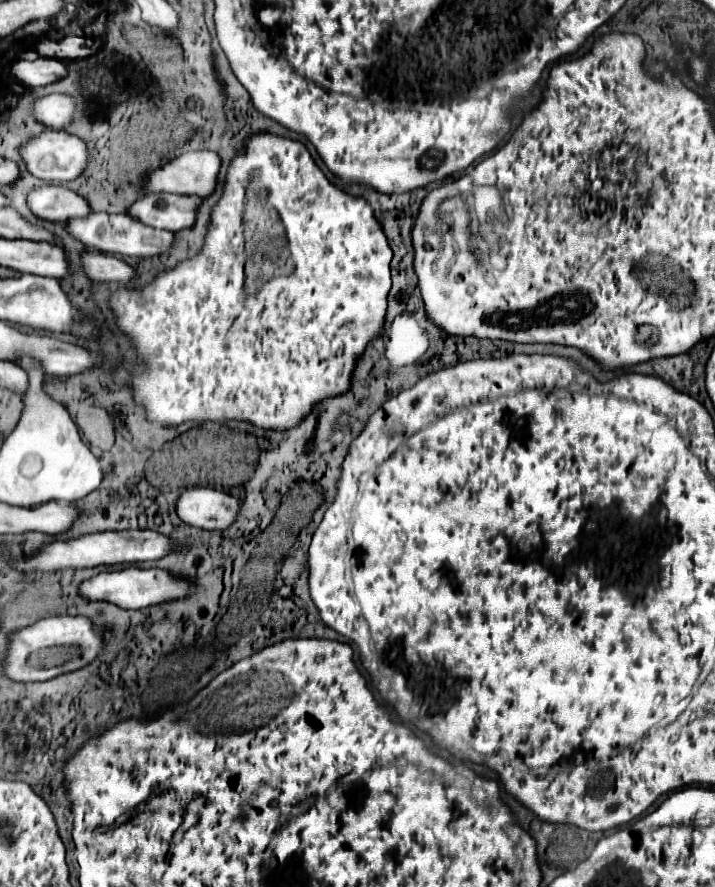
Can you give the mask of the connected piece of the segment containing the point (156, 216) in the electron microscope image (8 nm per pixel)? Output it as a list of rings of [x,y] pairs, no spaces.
[[[152,193],[128,207],[128,215],[140,219],[144,225],[166,231],[180,231],[192,227],[196,221],[196,209],[200,197],[174,195],[174,193]]]

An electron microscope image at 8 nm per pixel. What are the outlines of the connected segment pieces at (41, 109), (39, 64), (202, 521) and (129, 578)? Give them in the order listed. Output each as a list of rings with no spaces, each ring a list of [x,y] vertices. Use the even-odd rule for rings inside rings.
[[[44,95],[32,103],[32,115],[50,129],[64,129],[70,123],[72,105],[70,95]]]
[[[34,59],[34,61],[14,61],[8,67],[8,73],[18,79],[22,85],[50,85],[58,79],[62,79],[66,71],[66,63],[58,59]]]
[[[194,487],[178,497],[178,517],[200,529],[226,529],[238,515],[238,499],[218,489]]]
[[[126,567],[120,571],[104,571],[78,585],[78,595],[82,599],[108,601],[122,609],[144,609],[144,607],[158,605],[164,601],[174,601],[188,595],[188,591],[190,591],[190,583],[182,577],[172,577],[168,571],[162,571],[162,569],[138,569],[138,567]]]

